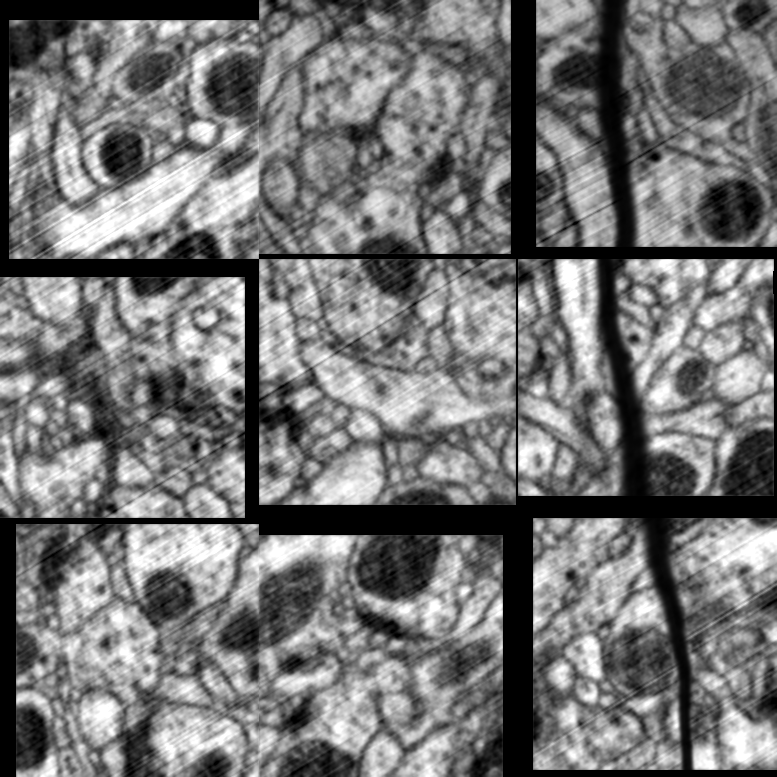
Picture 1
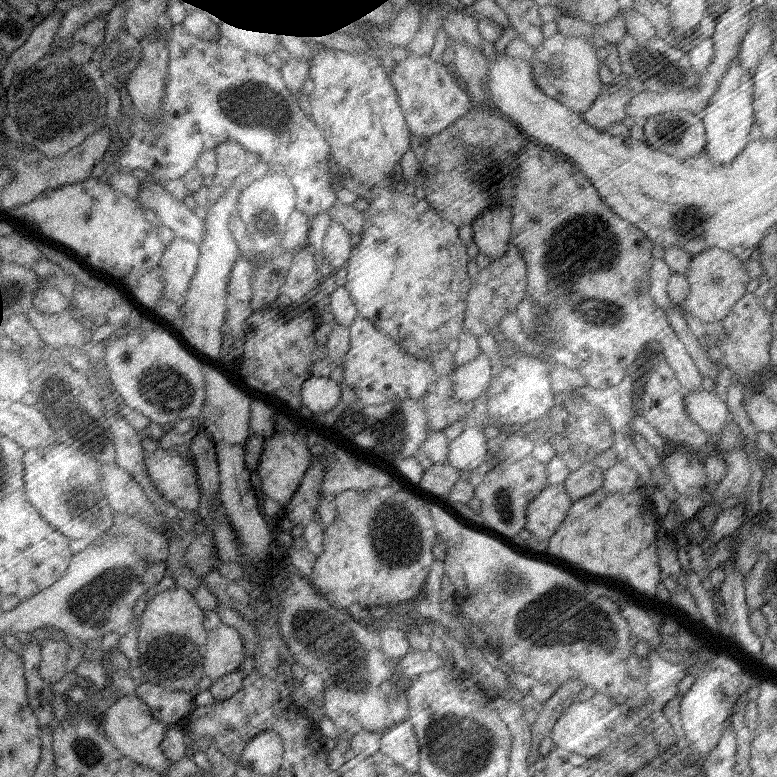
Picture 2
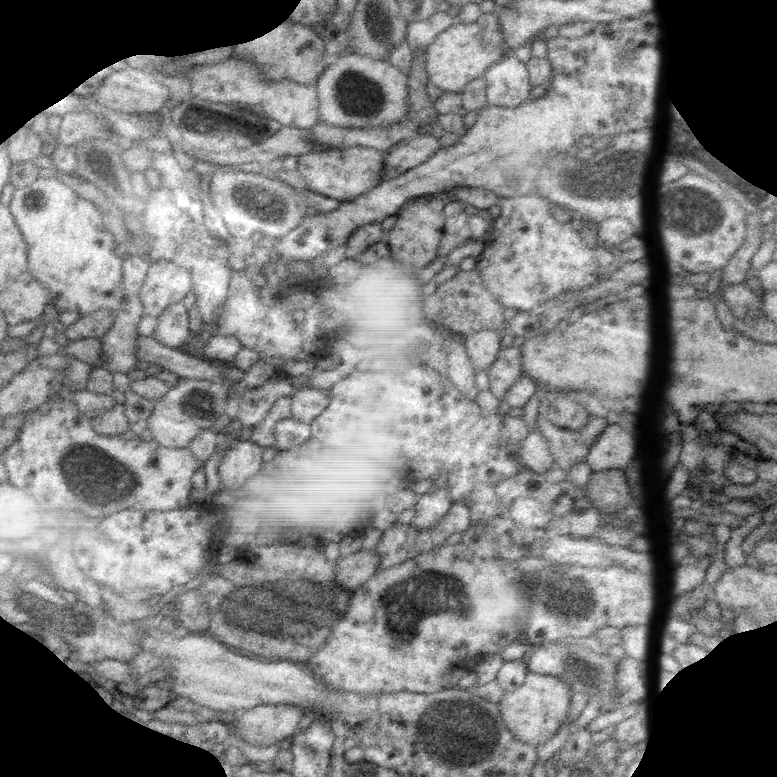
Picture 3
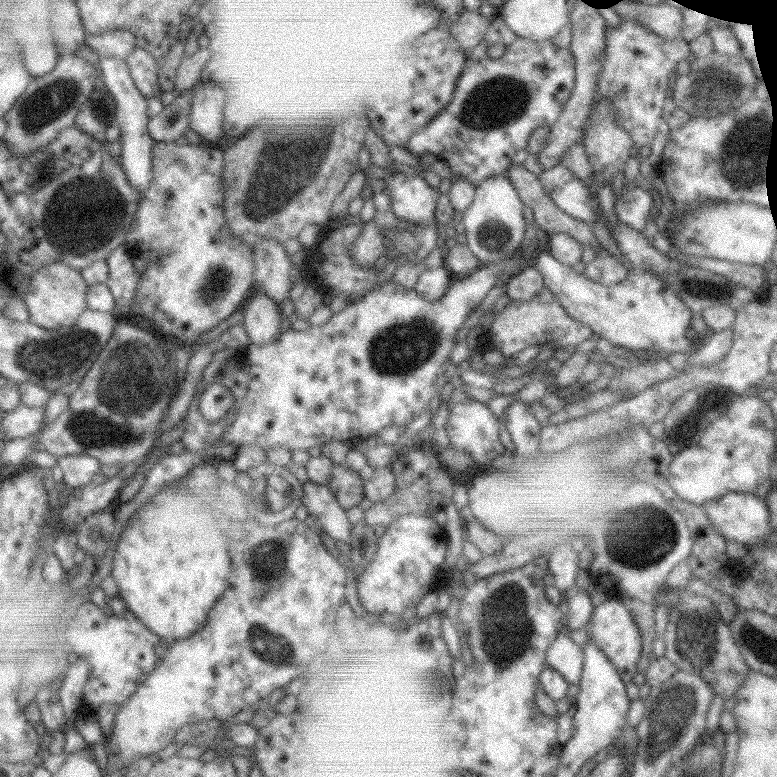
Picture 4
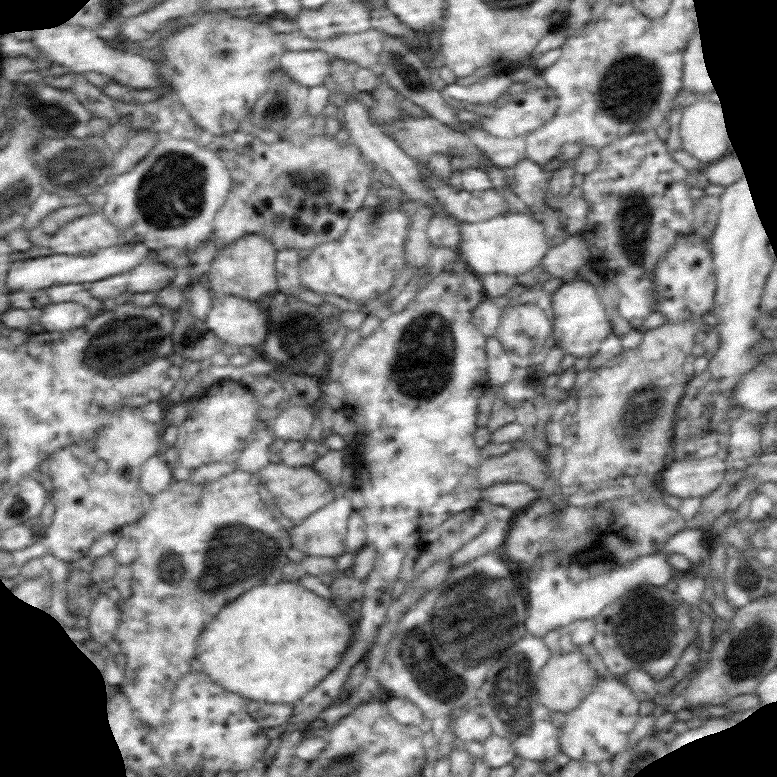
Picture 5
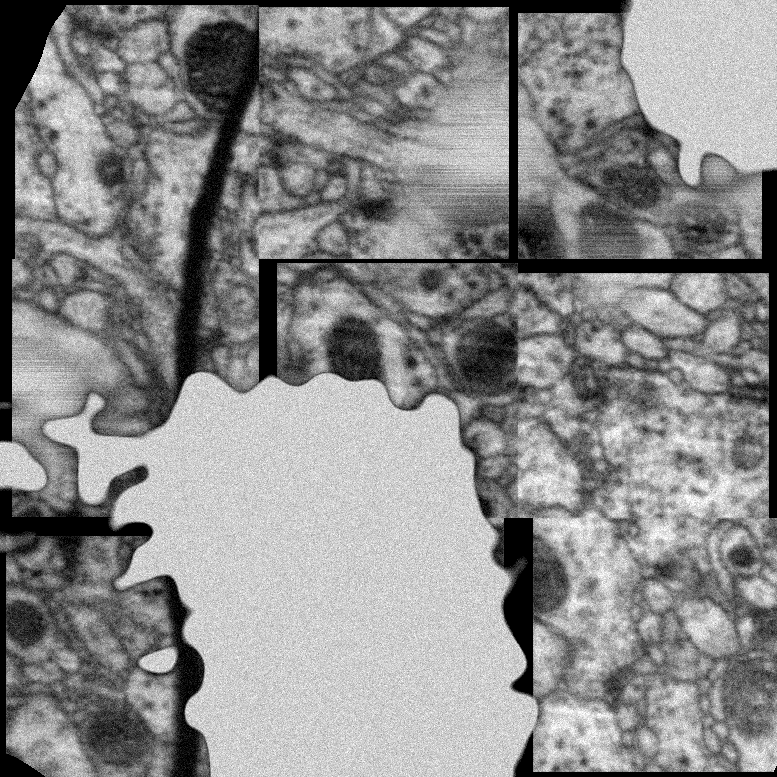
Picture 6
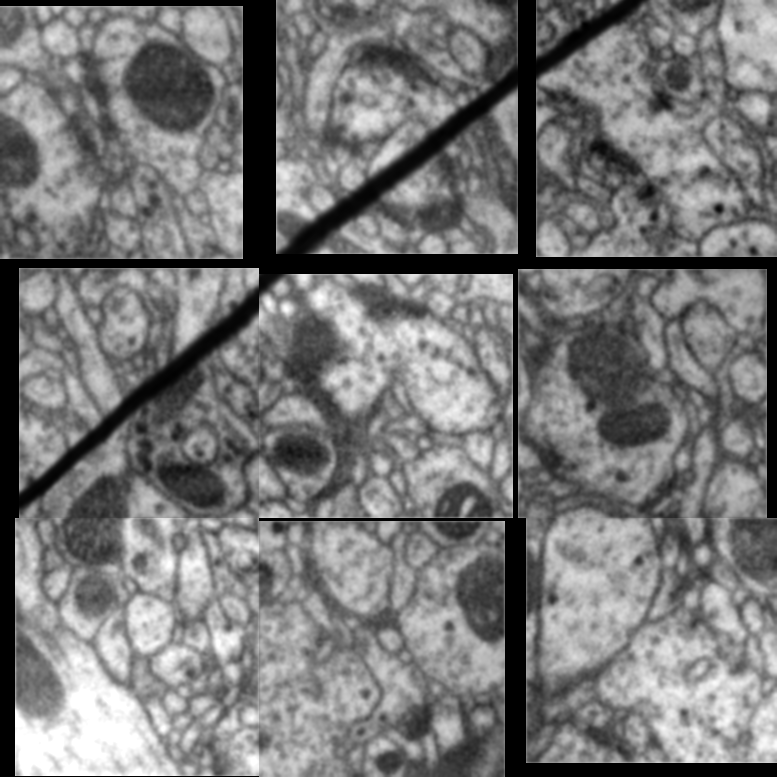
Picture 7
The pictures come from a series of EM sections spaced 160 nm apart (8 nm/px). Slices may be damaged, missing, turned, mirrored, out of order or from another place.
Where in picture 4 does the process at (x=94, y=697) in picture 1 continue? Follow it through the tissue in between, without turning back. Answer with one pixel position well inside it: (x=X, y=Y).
(x=80, y=776)

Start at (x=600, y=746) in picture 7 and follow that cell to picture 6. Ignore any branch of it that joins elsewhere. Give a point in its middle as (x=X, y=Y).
(x=673, y=711)

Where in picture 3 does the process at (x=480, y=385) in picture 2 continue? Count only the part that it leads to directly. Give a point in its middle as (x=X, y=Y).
(x=432, y=507)

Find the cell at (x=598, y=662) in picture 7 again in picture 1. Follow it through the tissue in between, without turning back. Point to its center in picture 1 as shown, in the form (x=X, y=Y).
(x=181, y=549)

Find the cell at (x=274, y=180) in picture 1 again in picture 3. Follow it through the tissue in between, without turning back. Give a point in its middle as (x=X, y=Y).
(x=352, y=570)

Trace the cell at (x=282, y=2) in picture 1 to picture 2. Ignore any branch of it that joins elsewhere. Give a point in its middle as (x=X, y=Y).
(x=522, y=13)

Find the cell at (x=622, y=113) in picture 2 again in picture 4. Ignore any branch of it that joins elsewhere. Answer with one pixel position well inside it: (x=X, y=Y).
(x=142, y=66)

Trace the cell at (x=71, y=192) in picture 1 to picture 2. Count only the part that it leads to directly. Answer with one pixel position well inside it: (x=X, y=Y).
(x=728, y=120)

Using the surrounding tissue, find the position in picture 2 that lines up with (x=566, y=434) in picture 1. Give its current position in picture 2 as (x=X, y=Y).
(x=244, y=443)

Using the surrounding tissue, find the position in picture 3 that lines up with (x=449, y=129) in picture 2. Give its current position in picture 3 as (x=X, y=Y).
(x=225, y=605)

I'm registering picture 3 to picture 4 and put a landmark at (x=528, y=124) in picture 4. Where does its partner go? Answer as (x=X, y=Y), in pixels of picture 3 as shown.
(x=97, y=443)

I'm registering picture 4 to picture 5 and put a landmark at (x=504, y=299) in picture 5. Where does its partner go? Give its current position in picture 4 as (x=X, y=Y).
(x=439, y=252)

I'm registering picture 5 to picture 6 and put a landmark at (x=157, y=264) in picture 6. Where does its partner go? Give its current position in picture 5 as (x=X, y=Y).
(x=673, y=303)

